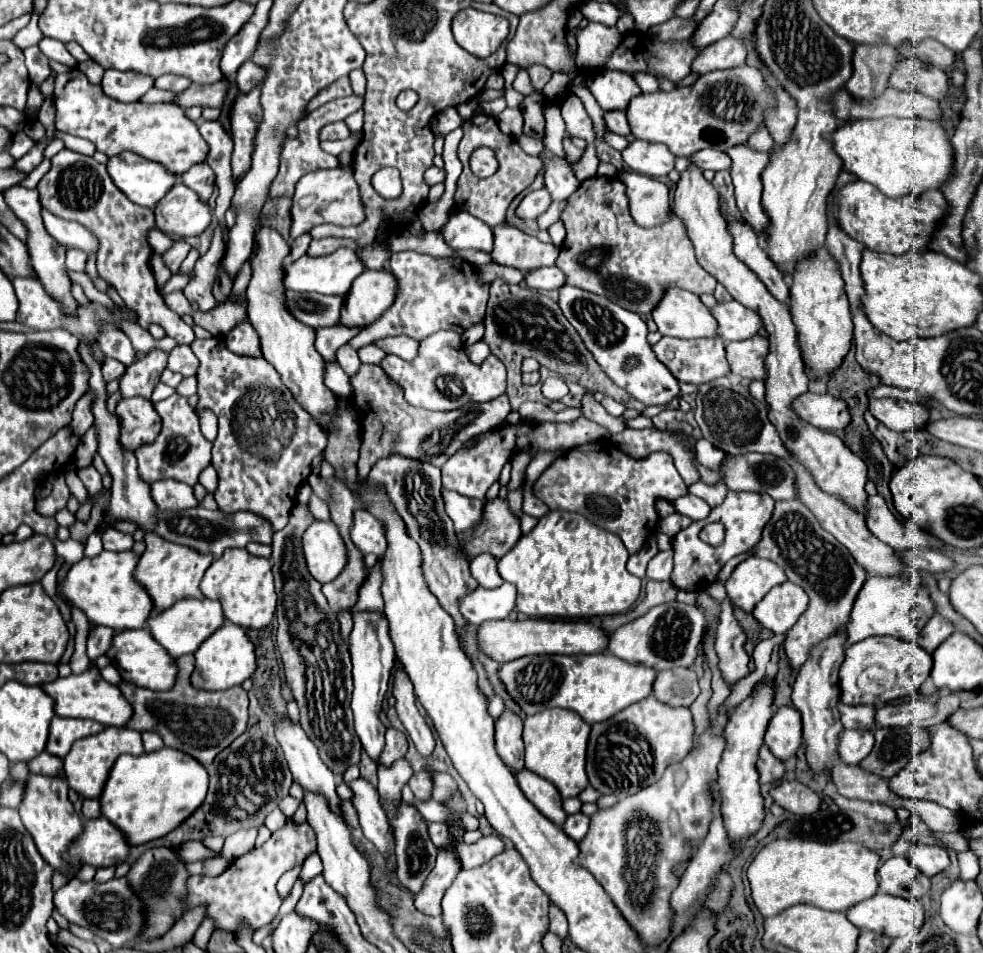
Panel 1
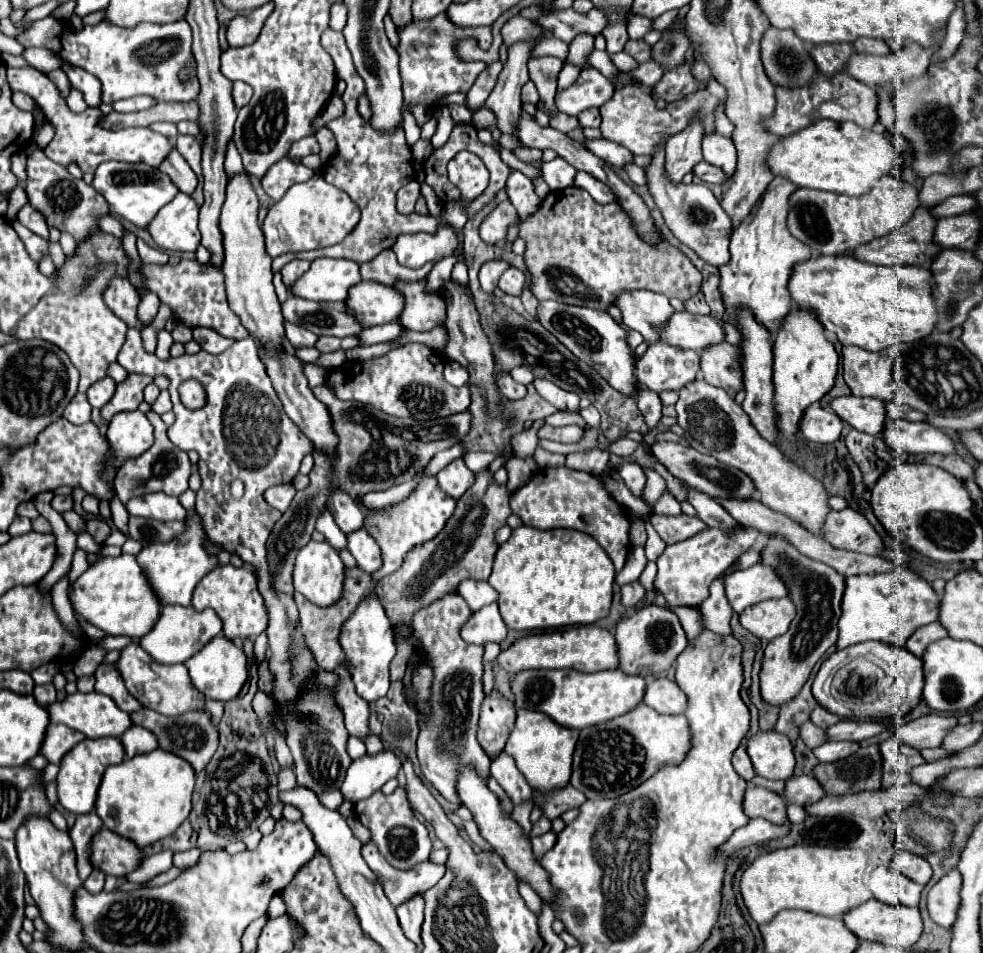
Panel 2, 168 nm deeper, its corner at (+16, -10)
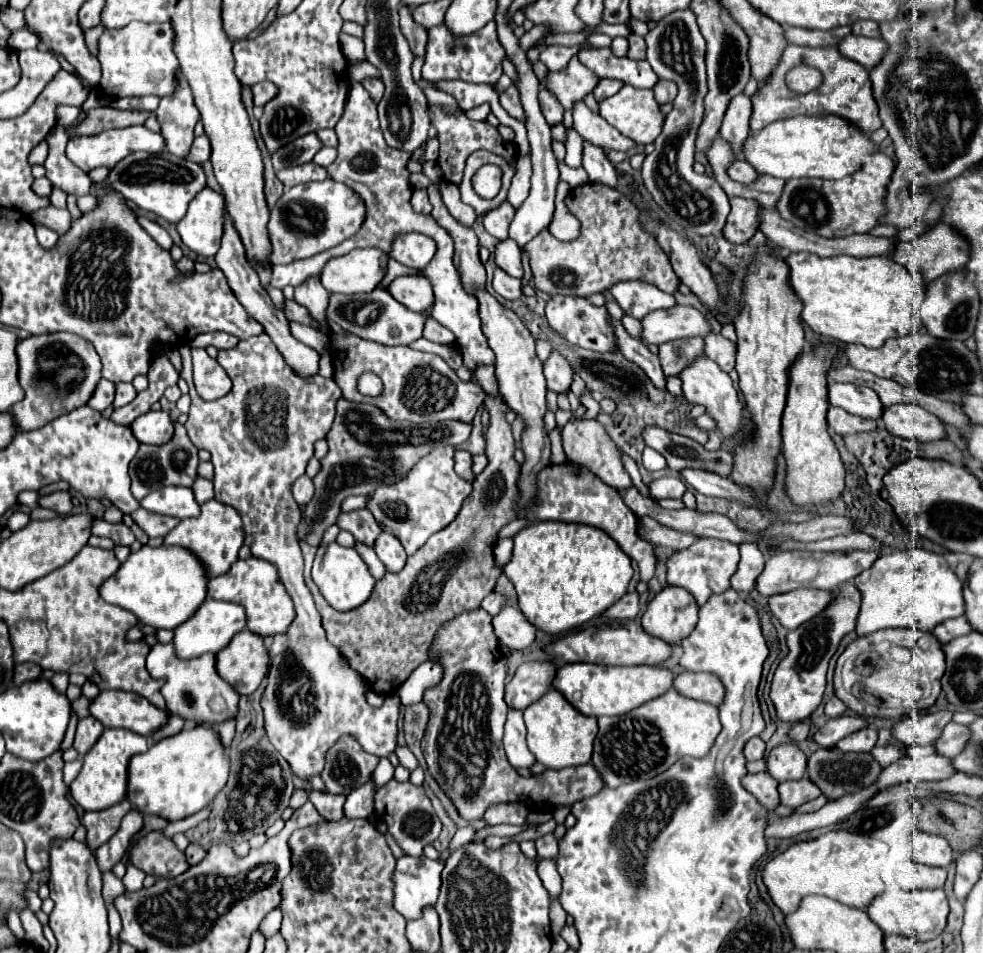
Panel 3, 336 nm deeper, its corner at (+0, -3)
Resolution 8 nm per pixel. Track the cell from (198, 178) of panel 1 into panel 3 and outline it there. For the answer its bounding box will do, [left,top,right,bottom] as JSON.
[156,77,200,157]

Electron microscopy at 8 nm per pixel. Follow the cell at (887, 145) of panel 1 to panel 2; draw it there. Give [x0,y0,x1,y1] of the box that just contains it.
[768,120,900,196]

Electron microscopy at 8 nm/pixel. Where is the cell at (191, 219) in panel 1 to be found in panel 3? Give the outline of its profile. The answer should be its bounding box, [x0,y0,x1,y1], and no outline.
[176,187,224,257]

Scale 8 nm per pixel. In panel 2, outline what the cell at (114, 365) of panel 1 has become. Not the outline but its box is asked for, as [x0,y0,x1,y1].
[86,376,116,408]

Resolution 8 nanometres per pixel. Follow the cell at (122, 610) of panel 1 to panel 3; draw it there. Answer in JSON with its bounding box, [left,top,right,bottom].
[100,545,208,629]

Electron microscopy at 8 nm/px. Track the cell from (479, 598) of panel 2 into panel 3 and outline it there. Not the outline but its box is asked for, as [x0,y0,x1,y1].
[480,591,502,615]

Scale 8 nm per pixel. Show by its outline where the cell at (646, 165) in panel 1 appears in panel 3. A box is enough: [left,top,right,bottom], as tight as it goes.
[572,101,634,151]

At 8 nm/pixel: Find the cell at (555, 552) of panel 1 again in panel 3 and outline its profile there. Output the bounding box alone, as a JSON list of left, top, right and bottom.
[504,521,634,633]

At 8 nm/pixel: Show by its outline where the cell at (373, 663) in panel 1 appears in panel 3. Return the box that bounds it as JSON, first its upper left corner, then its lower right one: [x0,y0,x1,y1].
[372,758,395,791]

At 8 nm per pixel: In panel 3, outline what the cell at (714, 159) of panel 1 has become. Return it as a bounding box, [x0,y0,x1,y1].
[728,159,758,185]

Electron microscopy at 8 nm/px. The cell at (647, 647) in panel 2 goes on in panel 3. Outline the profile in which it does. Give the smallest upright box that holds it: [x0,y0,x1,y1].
[642,585,698,647]

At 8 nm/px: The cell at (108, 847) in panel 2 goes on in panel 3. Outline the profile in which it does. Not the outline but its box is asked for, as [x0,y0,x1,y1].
[130,831,190,879]

